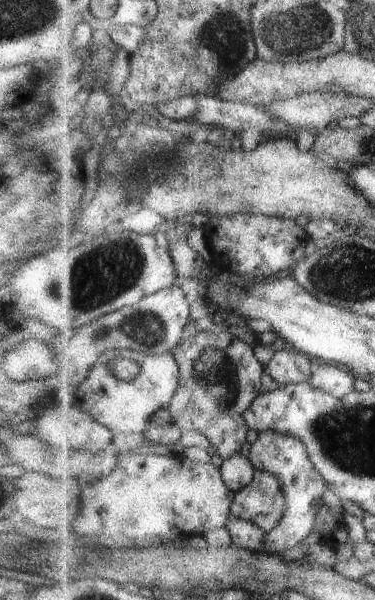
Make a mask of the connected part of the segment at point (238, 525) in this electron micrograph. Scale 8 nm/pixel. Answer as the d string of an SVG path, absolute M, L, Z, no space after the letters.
M230 516L227 527L231 530L234 545L254 552L270 551L266 545L268 531L245 518Z

